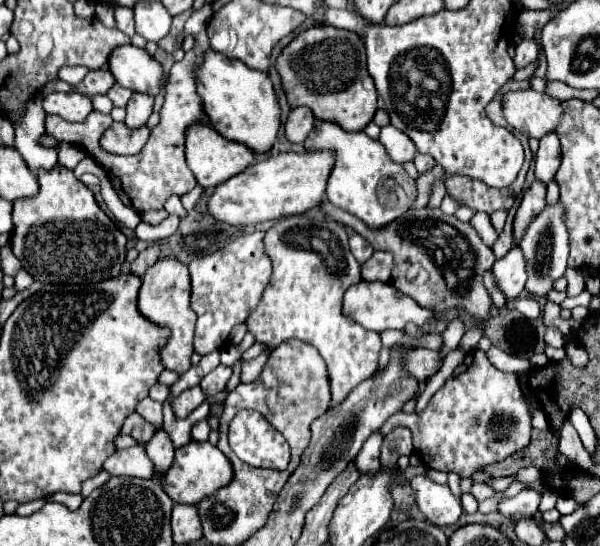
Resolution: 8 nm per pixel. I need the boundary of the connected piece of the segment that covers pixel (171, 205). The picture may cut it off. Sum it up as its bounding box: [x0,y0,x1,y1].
[164,195,187,219]

